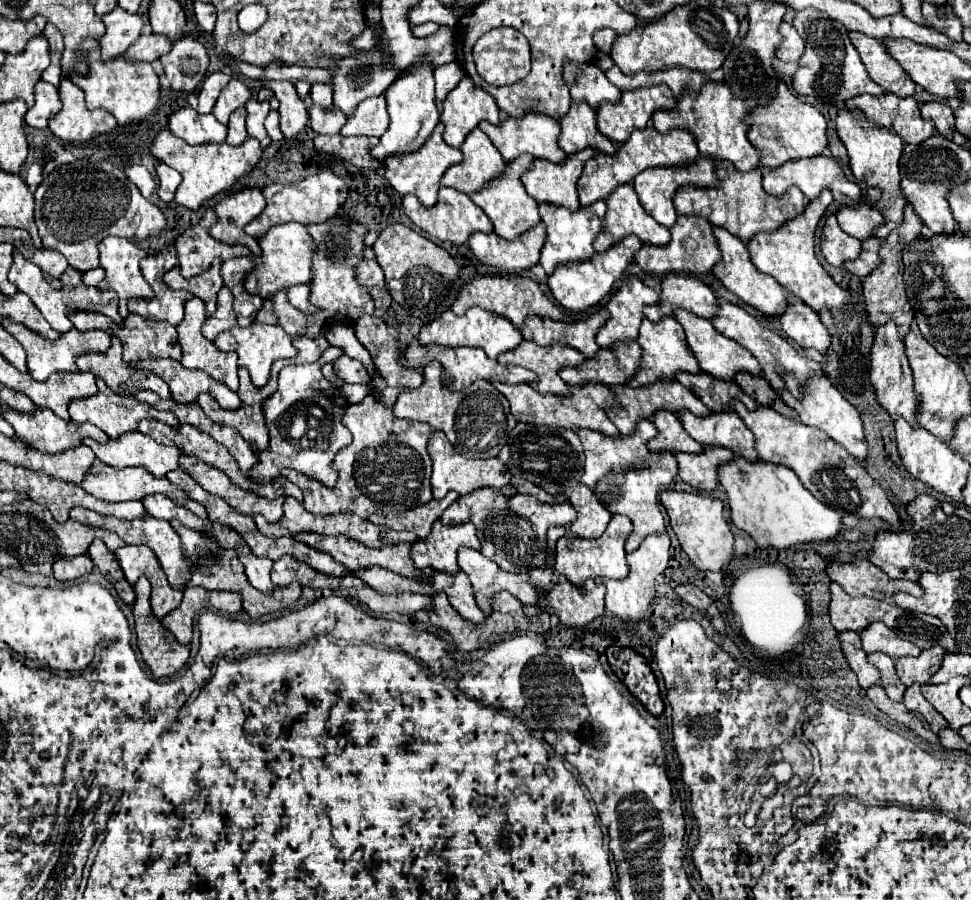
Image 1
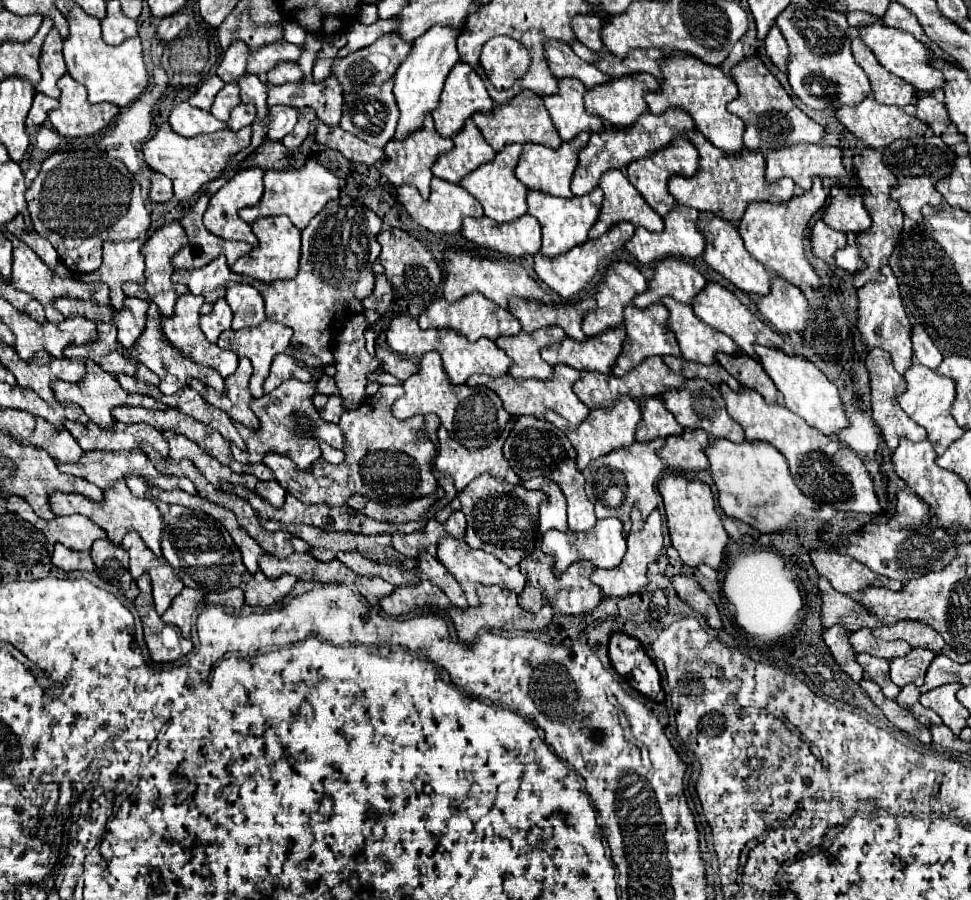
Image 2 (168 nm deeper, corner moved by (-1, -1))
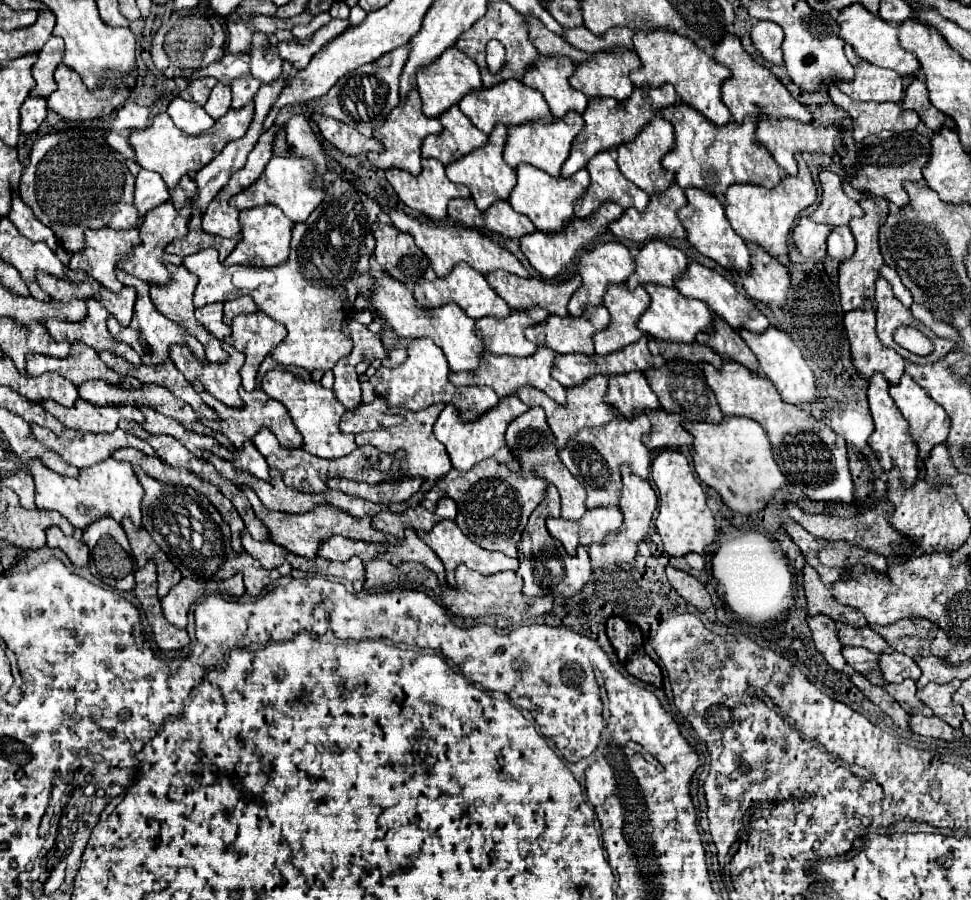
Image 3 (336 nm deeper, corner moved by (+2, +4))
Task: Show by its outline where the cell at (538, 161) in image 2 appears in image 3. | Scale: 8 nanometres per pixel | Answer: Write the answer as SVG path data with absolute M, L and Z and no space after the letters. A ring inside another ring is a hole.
M567 112L563 118L551 118L551 120L533 120L529 124L517 124L507 126L507 142L503 148L503 158L511 168L517 168L521 162L533 164L551 176L559 176L563 162L569 156L573 138L581 132L583 118L577 112Z

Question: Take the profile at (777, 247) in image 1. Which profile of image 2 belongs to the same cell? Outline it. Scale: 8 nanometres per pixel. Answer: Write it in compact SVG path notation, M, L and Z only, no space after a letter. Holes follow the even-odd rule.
M816 177L814 185L808 193L794 195L786 205L772 205L772 203L750 205L744 213L744 217L738 223L738 231L740 231L740 237L744 239L746 251L758 263L762 263L768 271L776 273L784 281L788 281L792 285L798 285L798 287L804 283L804 285L810 285L812 289L820 289L822 281L806 259L804 233L806 233L808 221L812 219L812 215L818 209L822 209L824 201L826 201L826 193L824 193L822 181Z

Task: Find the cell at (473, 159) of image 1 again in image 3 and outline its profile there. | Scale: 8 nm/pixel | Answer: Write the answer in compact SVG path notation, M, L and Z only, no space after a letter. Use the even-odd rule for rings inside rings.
M457 106L443 112L439 122L443 124L441 134L429 134L421 144L423 158L435 158L443 164L449 164L453 158L469 154L487 142L487 134L475 128Z

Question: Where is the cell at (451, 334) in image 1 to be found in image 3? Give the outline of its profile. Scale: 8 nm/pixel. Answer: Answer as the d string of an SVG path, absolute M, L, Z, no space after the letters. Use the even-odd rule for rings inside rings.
M459 262L449 276L445 278L433 278L433 280L423 280L417 282L413 288L413 296L415 300L425 306L425 308L437 308L443 306L443 302L455 302L459 304L459 308L463 308L467 312L469 318L477 320L483 316L497 316L503 318L511 312L511 308L505 304L505 300L501 296L497 296L497 292L487 284L487 280L483 278L481 272L477 272L475 268L471 268L465 262Z

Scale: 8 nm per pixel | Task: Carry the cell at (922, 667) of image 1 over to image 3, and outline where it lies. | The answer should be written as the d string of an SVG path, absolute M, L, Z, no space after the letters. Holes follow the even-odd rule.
M899 652L879 654L879 666L881 666L883 678L887 682L903 682L905 678L917 680L921 676L915 660L905 654L899 654Z

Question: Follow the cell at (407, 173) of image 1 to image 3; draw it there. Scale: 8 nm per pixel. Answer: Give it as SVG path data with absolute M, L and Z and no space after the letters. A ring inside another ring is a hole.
M411 90L405 98L399 100L399 106L393 108L387 116L387 120L375 128L373 136L383 144L385 152L377 154L377 152L369 152L367 158L371 164L375 164L377 168L381 170L387 170L391 166L395 168L401 168L401 170L407 170L411 174L419 174L421 172L421 142L425 136L429 134L439 134L441 132L441 122L437 118L427 118L423 116L421 112L421 100L419 100L419 94L415 90Z

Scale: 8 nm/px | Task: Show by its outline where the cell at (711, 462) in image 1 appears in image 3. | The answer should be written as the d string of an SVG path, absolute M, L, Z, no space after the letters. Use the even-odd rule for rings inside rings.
M645 412L651 420L651 432L643 436L643 444L649 450L681 448L693 442L693 436L683 428L683 420L677 412Z

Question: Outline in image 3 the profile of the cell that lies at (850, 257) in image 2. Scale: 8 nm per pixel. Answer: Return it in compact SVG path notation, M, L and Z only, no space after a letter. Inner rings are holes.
M835 226L827 238L827 254L837 260L847 260L855 252L855 238L849 226Z

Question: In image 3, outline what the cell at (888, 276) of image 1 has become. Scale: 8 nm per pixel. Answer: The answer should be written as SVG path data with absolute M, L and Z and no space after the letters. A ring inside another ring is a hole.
M867 306L865 310L847 312L845 318L843 318L843 326L845 326L845 332L847 332L847 340L851 344L851 360L853 360L853 368L857 370L857 374L861 378L869 380L873 372L879 372L879 374L883 374L883 378L891 386L899 384L899 380L903 376L905 360L895 350L889 350L887 346L883 346L881 340L877 338L877 334L875 334L875 312L871 310L871 306Z

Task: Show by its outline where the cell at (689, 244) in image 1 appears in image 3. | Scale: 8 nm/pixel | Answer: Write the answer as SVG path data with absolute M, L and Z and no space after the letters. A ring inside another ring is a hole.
M673 182L665 192L655 192L651 194L649 206L643 212L637 212L635 208L627 208L623 210L623 214L613 220L613 224L609 224L609 230L615 238L619 240L633 240L633 242L647 242L647 240L655 240L655 238L685 238L685 230L677 220L677 210L687 204L683 190L679 188L677 182Z

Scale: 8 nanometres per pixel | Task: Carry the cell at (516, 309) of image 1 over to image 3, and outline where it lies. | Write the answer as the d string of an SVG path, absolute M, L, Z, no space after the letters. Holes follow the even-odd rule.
M391 210L389 212L389 218L391 218L391 224L403 232L409 232L413 238L415 238L415 244L427 254L429 262L431 262L431 268L435 270L435 274L439 278L447 276L451 272L451 268L465 260L471 268L479 270L481 274L487 274L487 272L493 272L493 270L505 270L505 272L511 272L511 274L517 274L521 278L529 278L529 272L523 268L523 264L511 254L507 252L505 248L501 248L499 244L495 244L493 240L489 240L487 236L483 236L479 230L475 228L467 228L467 226L435 226L435 224L425 224L425 222L419 222L417 218L411 218L407 216L403 210Z

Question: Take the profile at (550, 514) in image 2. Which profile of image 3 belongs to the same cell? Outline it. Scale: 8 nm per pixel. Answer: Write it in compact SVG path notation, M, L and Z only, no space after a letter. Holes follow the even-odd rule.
M549 486L545 500L529 516L529 524L525 528L525 534L521 536L521 540L517 544L517 548L519 548L519 570L517 570L517 574L525 580L523 594L527 594L527 596L545 596L545 592L549 594L549 590L551 590L553 594L571 598L573 594L577 594L585 586L585 582L591 576L591 562L589 562L587 550L577 550L575 556L569 556L567 550L563 548L563 544L547 534L545 518L547 516L559 516L561 514L559 510L561 510L559 492L555 486Z

